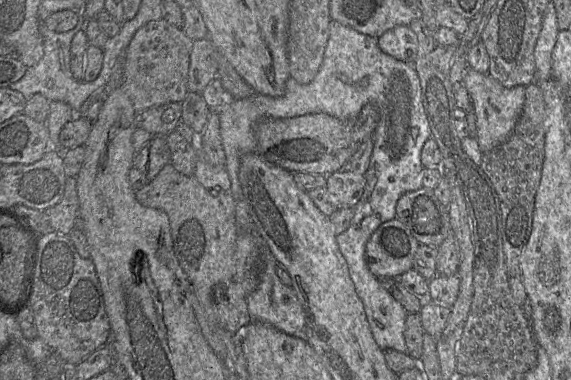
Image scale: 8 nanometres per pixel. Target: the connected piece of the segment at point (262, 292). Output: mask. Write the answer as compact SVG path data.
M277 261L266 262L261 281L257 288L247 295L247 306L253 322L269 324L276 329L307 341L305 314L295 290L282 283L276 272Z

